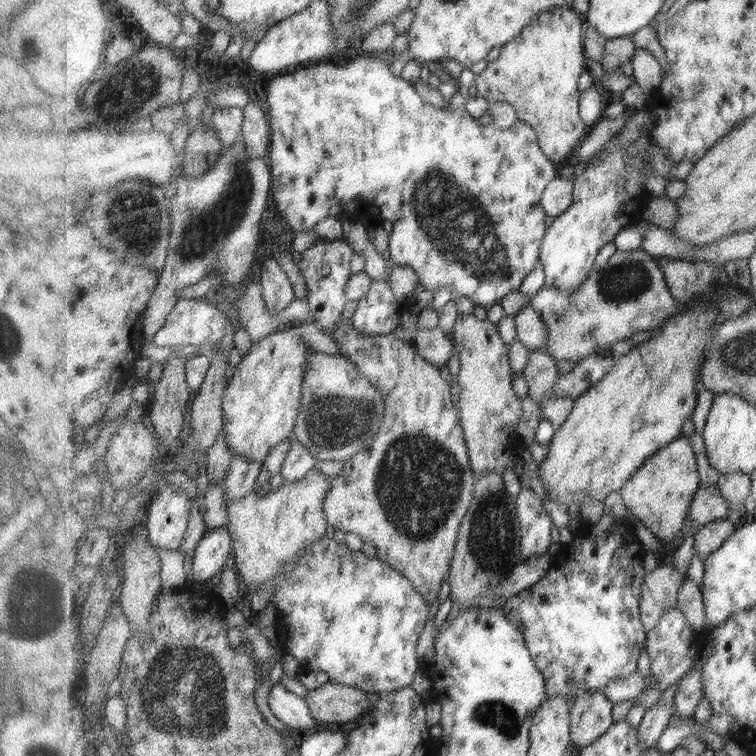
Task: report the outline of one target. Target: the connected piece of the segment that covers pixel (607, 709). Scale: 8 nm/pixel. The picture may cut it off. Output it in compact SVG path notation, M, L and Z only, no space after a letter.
M582 690L571 703L571 743L581 750L595 744L613 724L614 705L601 691Z

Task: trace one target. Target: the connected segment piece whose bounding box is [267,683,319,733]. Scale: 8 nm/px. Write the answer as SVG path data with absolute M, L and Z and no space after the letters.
M283 684L272 685L267 701L274 716L288 727L308 733L319 731L308 702L287 690Z

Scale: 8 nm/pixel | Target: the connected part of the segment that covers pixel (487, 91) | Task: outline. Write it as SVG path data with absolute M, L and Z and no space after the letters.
M573 8L543 12L517 39L501 48L500 55L474 82L476 94L488 102L512 104L517 109L518 120L534 128L543 152L559 167L576 152L588 127L580 115L579 78L588 60L583 28L585 24Z

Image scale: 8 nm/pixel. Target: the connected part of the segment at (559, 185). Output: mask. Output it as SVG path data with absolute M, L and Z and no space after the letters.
M558 176L542 194L542 207L553 219L565 214L574 205L574 179Z

